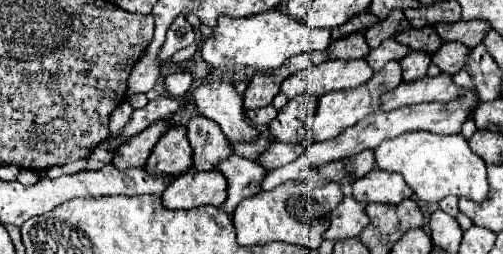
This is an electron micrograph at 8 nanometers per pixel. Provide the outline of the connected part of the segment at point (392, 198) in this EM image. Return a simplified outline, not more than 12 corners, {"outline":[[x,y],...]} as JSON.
{"outline":[[376,168],[352,184],[352,196],[398,204],[412,190],[400,174]]}

